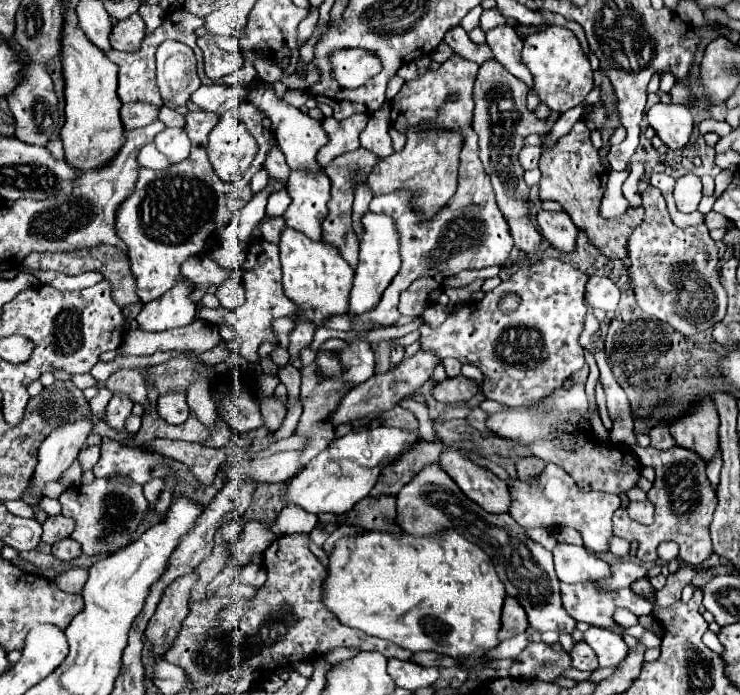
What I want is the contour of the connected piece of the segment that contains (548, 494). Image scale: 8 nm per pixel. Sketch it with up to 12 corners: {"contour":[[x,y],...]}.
{"contour":[[559,466],[511,480],[523,528],[575,528],[607,552],[617,494],[583,492]]}

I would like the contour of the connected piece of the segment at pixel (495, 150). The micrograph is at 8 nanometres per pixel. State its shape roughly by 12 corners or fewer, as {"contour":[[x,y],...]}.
{"contour":[[497,60],[479,66],[473,130],[515,246],[533,256],[529,186],[517,152],[559,114],[527,110],[529,88]]}

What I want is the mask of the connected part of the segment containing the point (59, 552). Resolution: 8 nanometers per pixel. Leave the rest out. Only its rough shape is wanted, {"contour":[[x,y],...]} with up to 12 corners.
{"contour":[[71,538],[53,544],[51,554],[61,562],[81,556],[81,546]]}

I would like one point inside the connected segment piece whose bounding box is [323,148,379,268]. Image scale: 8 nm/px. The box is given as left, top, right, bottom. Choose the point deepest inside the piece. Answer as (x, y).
(337, 230)

